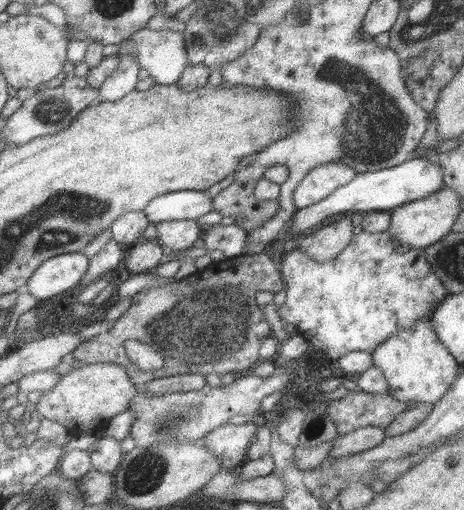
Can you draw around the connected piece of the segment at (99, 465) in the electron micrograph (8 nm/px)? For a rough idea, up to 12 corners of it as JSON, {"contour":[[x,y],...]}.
{"contour":[[105,435],[87,452],[94,468],[115,473],[125,457],[122,442]]}

